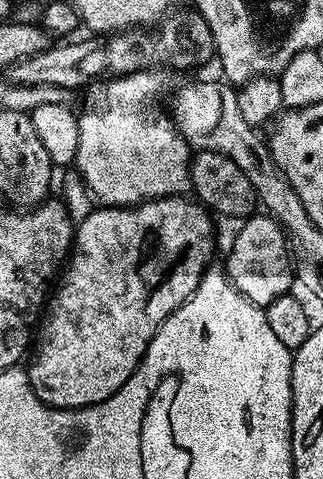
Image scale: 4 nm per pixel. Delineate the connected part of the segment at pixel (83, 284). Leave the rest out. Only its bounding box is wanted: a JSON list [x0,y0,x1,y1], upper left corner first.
[26,195,214,409]

